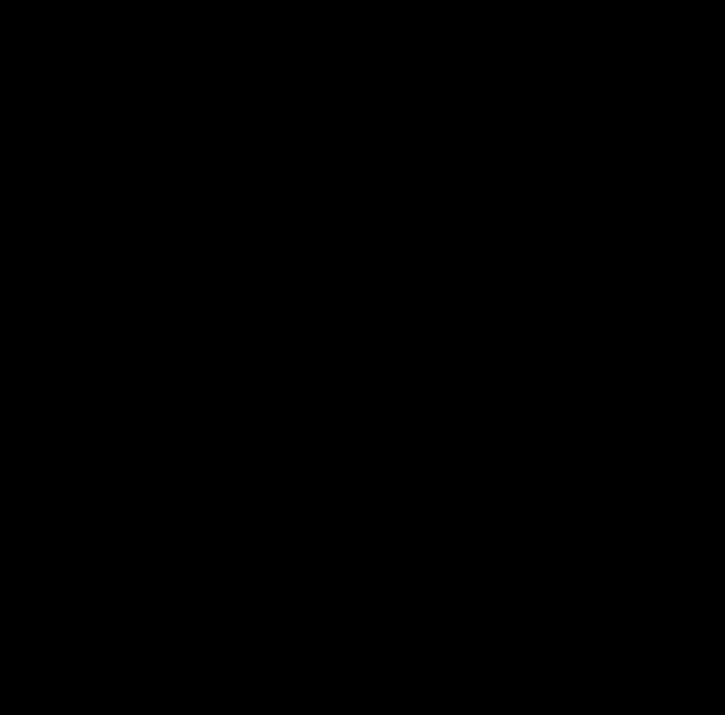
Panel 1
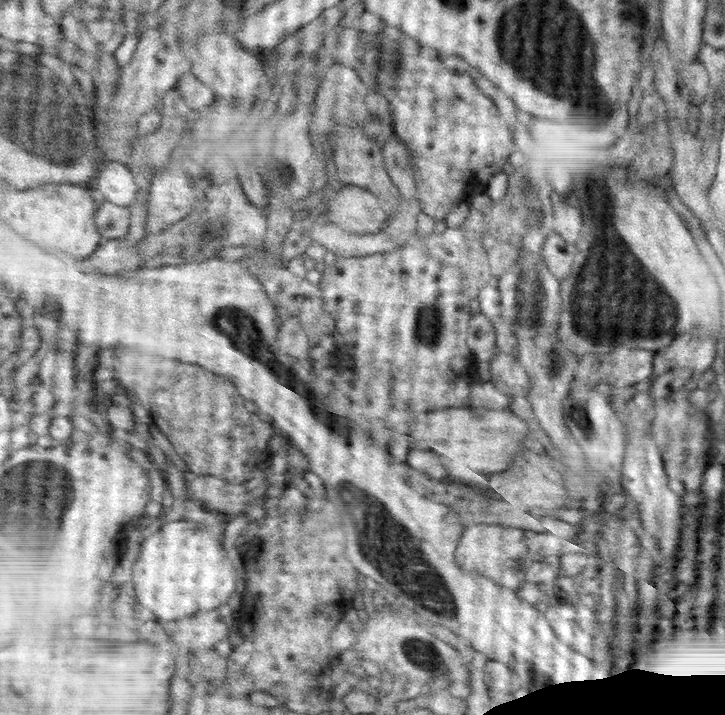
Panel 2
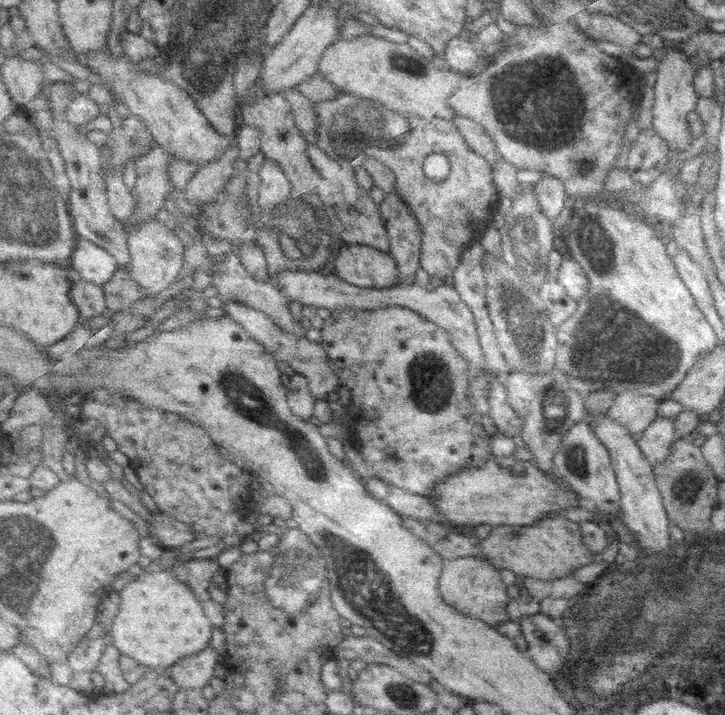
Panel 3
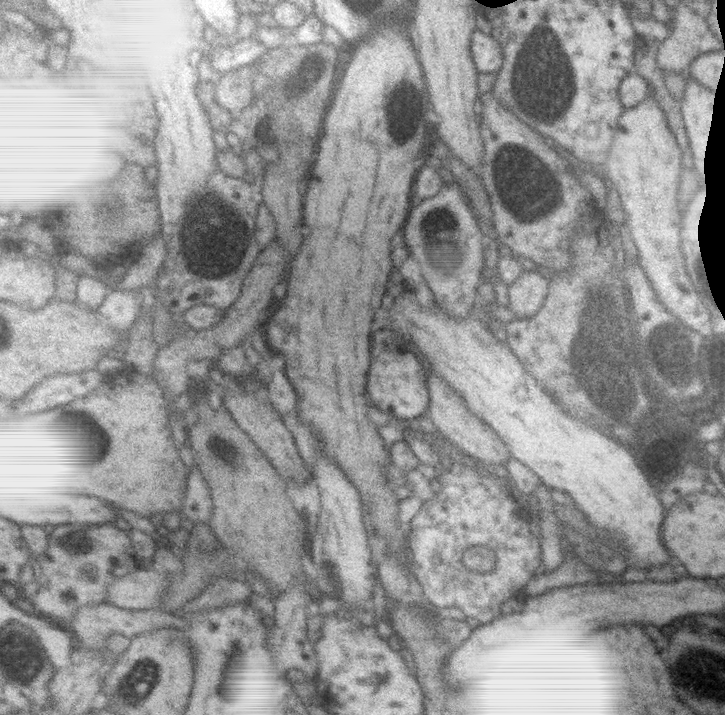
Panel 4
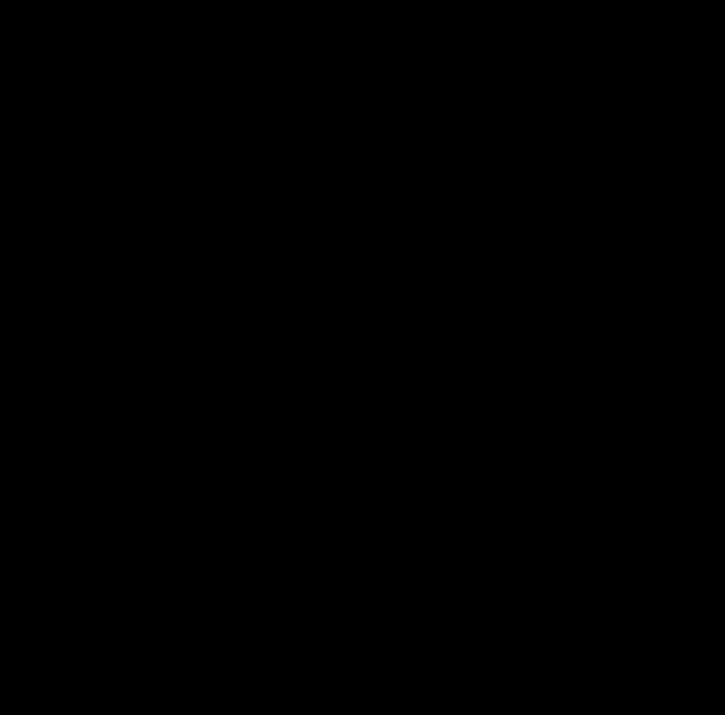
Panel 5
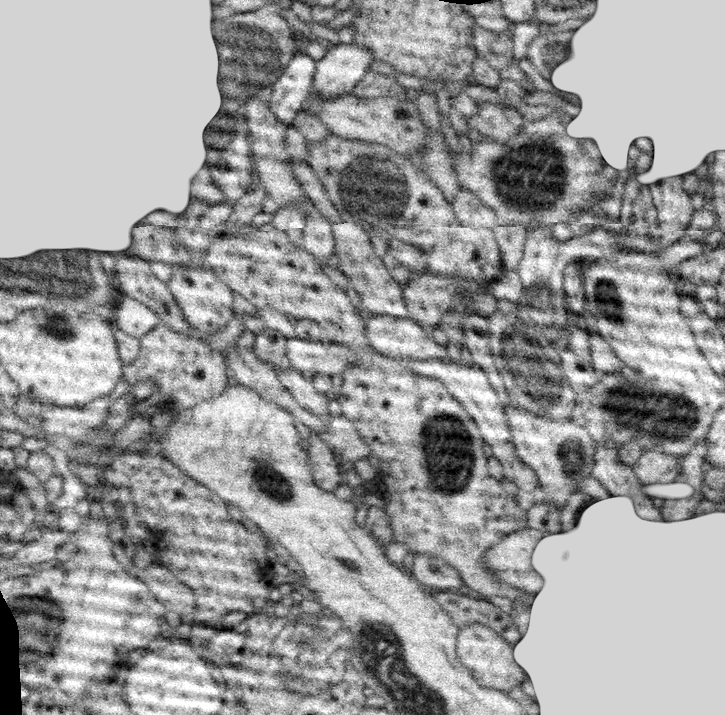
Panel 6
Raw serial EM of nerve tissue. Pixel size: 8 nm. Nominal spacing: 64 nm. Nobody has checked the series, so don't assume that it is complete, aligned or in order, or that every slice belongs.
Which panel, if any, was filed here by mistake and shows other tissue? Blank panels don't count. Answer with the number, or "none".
4

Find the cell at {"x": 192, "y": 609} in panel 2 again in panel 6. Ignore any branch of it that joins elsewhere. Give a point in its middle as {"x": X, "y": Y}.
{"x": 172, "y": 687}

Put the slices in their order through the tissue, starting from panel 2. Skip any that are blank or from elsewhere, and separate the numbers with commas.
2, 3, 6

